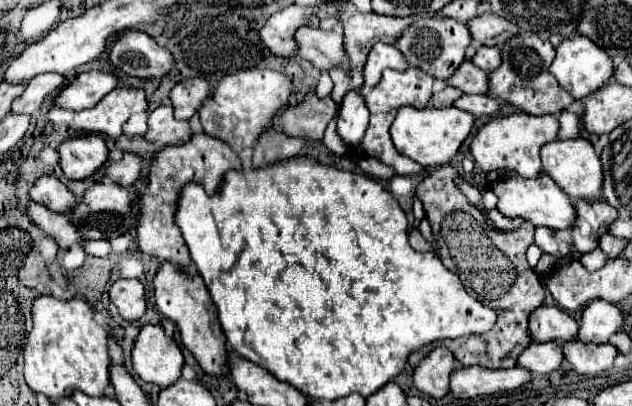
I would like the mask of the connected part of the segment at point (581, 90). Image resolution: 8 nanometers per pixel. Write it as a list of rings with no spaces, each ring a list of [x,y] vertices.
[[[569,36],[557,46],[557,56],[549,66],[549,72],[559,80],[559,84],[575,98],[581,100],[591,92],[599,90],[611,76],[613,76],[613,60],[607,56],[605,50],[597,48],[585,36]]]

